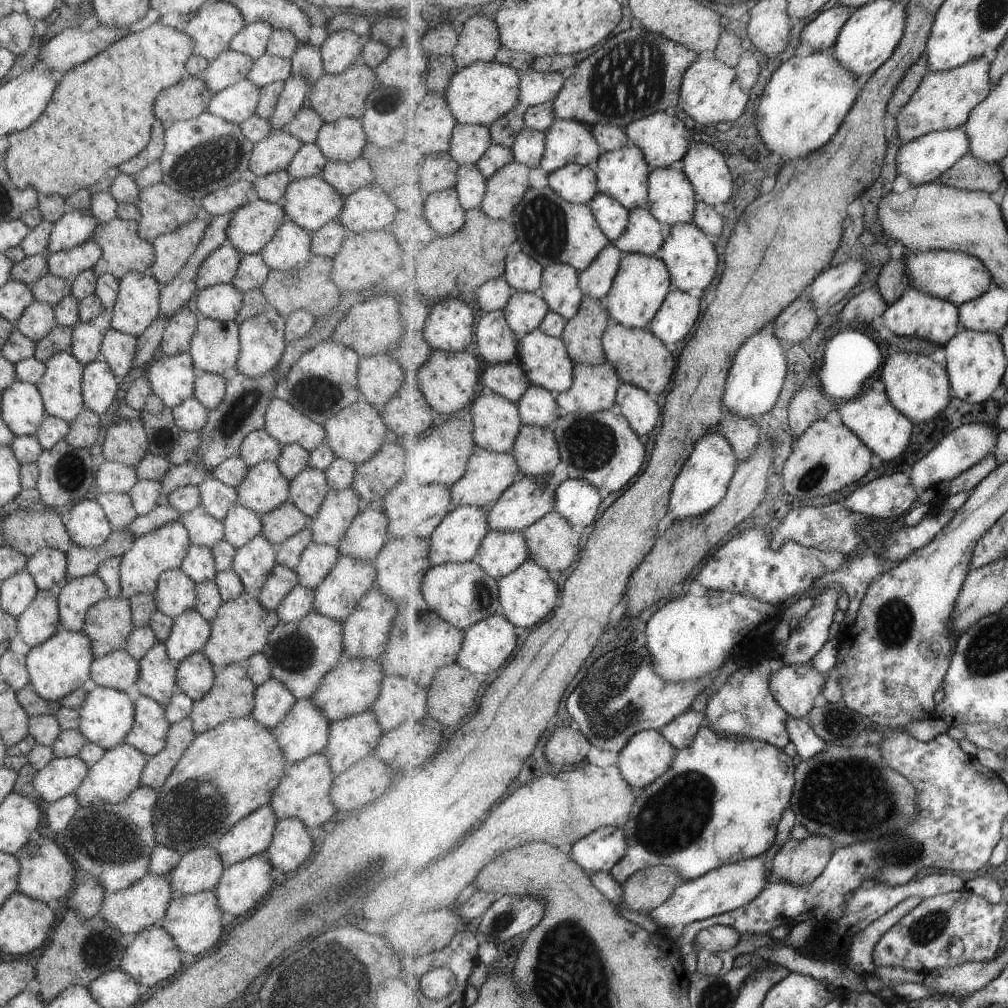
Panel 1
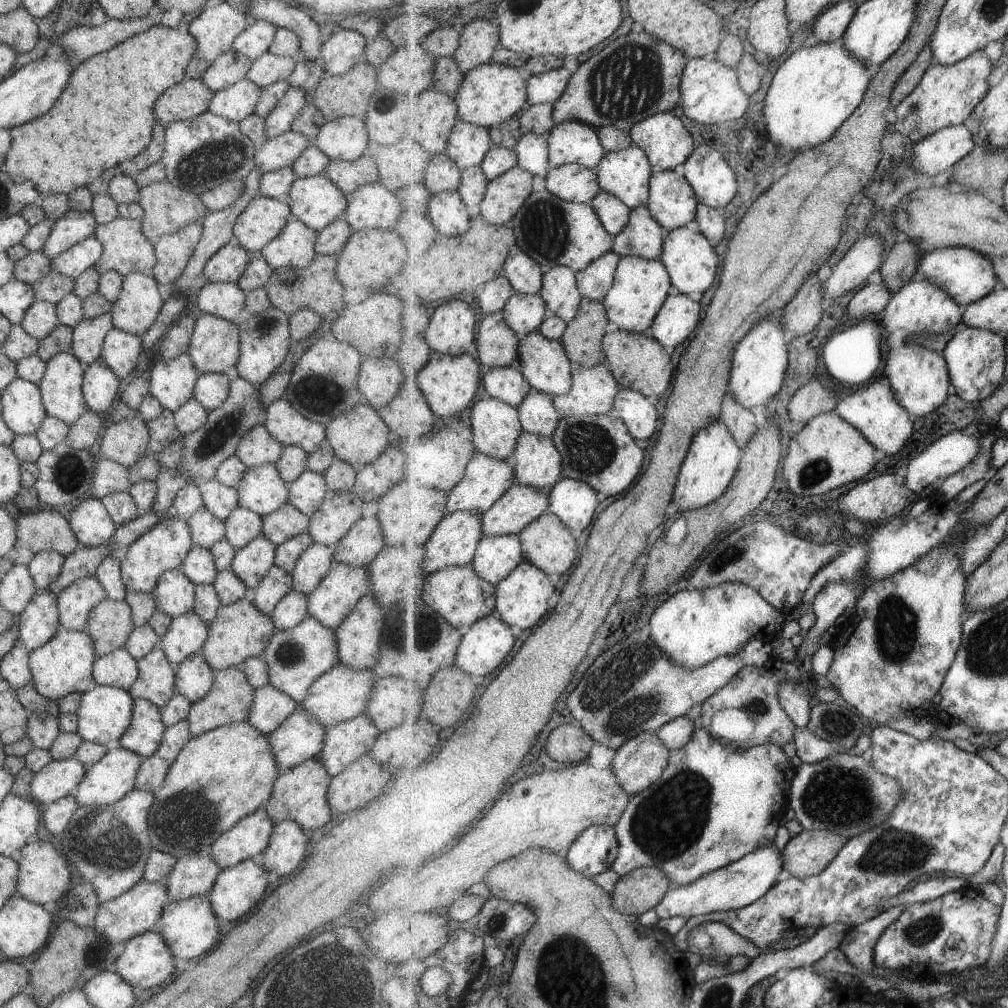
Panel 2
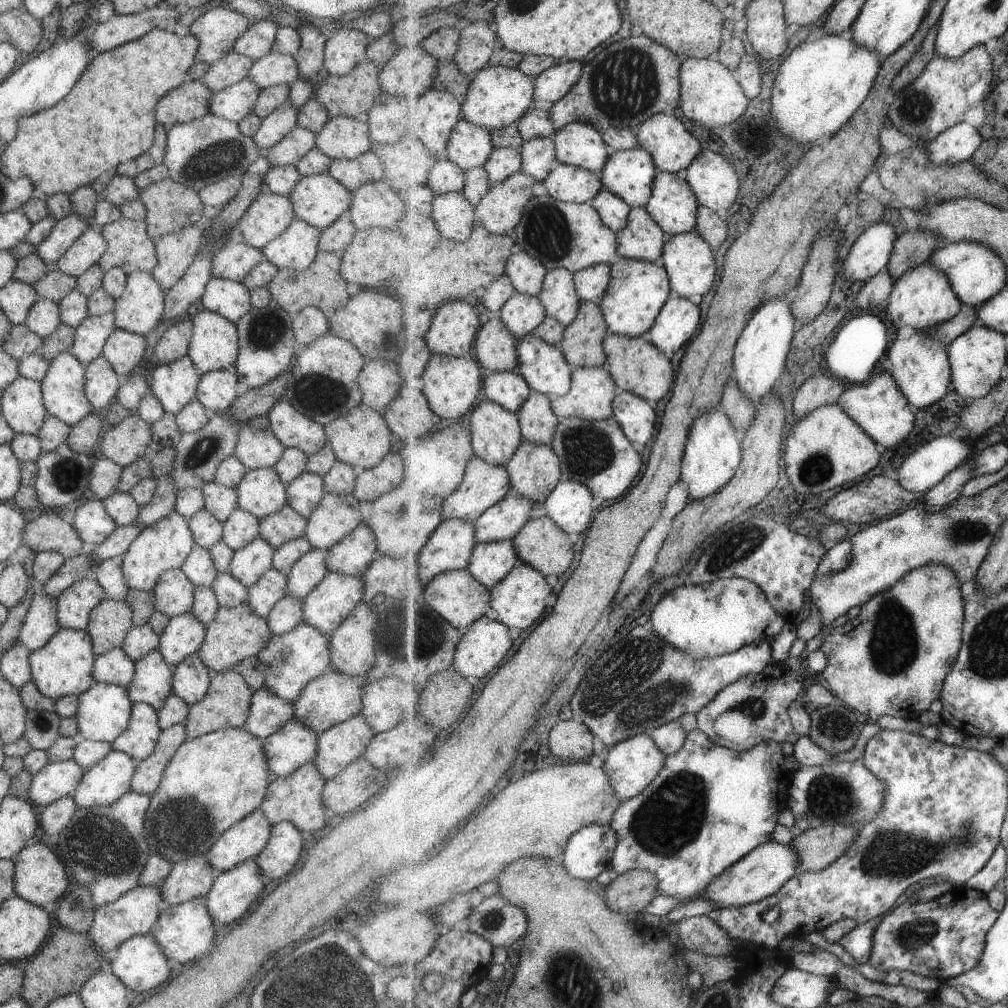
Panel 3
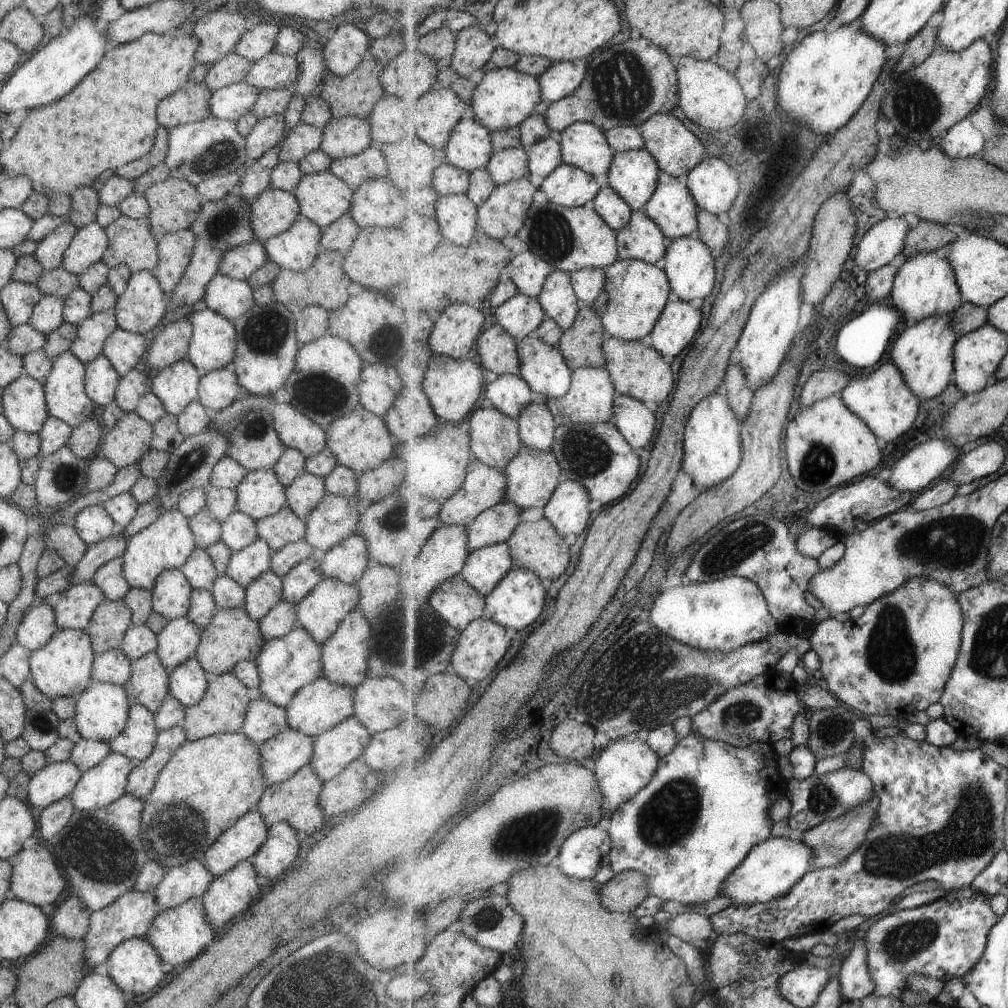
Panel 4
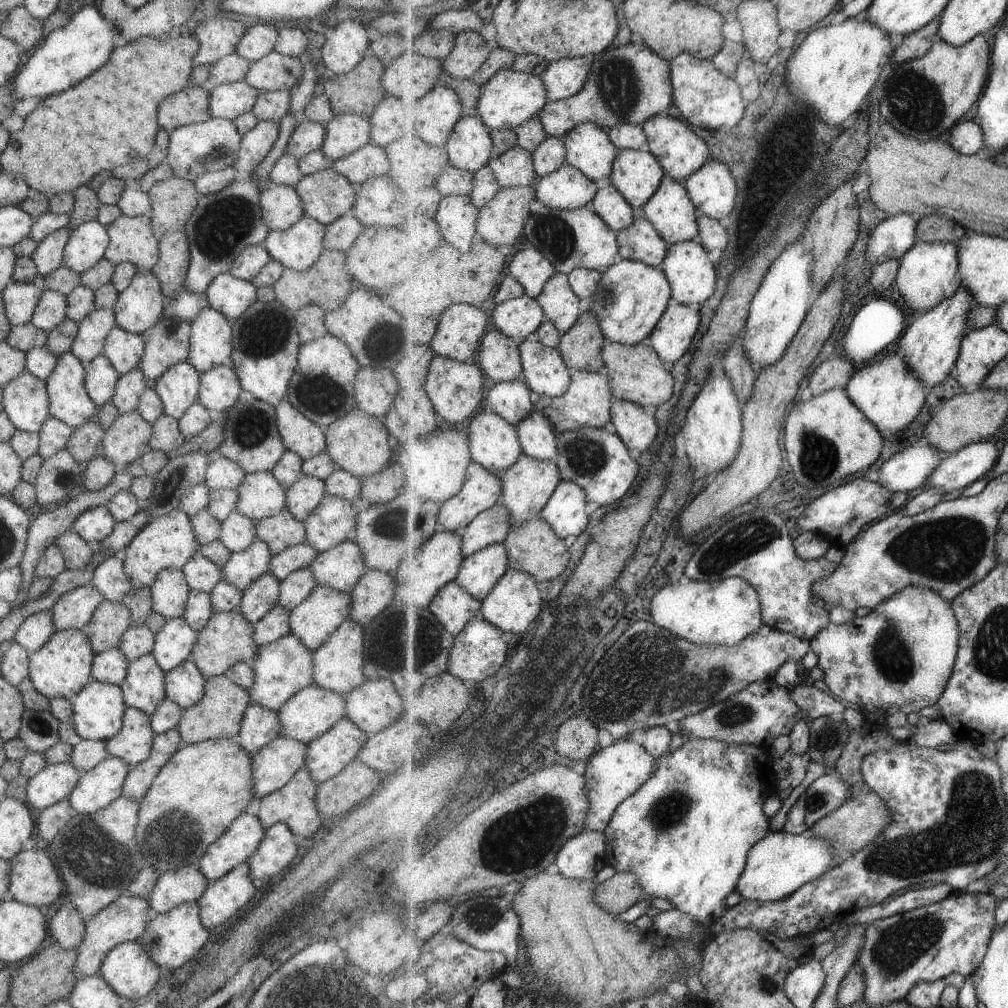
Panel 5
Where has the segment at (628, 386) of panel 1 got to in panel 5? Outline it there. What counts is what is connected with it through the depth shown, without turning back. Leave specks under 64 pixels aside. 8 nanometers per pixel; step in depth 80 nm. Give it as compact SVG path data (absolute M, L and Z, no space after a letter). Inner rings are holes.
M617 398L613 399L611 414L611 428L619 434L629 450L636 449L640 453L649 450L659 434L657 418L653 420L643 406Z

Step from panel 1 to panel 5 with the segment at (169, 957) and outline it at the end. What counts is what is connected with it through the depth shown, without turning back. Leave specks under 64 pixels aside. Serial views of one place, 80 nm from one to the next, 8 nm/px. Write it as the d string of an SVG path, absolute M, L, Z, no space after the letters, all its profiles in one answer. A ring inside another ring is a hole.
M127 941L109 950L99 966L99 978L124 999L137 999L145 996L159 980L159 966L149 959L145 950L135 941Z

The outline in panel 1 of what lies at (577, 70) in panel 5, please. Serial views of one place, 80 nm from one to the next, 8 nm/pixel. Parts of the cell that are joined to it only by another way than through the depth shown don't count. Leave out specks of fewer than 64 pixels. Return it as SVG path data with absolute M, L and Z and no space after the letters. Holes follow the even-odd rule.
M531 69L522 76L522 93L519 107L527 110L545 102L554 101L566 85L568 73L541 73Z

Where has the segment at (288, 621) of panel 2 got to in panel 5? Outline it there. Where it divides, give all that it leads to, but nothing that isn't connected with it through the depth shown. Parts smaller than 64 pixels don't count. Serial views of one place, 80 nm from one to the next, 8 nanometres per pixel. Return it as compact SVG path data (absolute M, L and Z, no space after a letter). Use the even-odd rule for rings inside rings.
M278 605L271 608L258 622L252 624L255 646L267 645L289 633L288 612Z

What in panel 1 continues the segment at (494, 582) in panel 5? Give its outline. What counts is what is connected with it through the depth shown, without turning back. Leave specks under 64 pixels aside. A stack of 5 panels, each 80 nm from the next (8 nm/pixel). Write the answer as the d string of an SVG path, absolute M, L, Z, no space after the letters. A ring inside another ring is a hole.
M492 530L479 546L477 563L495 580L518 570L530 560L529 548L523 531L499 532Z

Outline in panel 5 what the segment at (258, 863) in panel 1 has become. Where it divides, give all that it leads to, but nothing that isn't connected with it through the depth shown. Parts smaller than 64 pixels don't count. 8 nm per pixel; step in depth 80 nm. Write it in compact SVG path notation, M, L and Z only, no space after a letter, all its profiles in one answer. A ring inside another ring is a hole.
M245 861L241 862L223 877L209 883L194 902L201 925L213 932L231 916L241 914L255 894L257 892L249 878L249 866Z

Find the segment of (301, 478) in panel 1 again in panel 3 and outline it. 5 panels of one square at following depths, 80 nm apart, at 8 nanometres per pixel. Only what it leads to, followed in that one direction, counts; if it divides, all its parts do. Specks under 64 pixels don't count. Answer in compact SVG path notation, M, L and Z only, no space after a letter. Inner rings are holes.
M303 472L285 485L286 504L303 519L307 519L324 496L322 477Z

